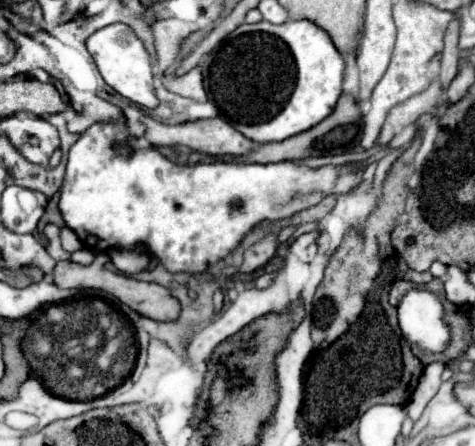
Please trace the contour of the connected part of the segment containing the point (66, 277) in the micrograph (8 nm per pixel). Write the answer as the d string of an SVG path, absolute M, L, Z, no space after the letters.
M64 261L64 263L58 263L56 265L56 271L54 271L54 283L58 287L66 287L66 289L98 289L98 291L106 291L110 295L114 295L116 299L120 299L122 303L126 303L130 309L138 311L140 315L144 317L150 317L154 321L176 321L180 317L180 301L162 285L156 285L156 283L144 283L144 281L138 281L138 279L132 279L132 277L126 277L126 275L120 275L120 273L114 273L114 271L108 271L96 263L84 267L84 265L78 265L78 263L72 263L72 261Z

